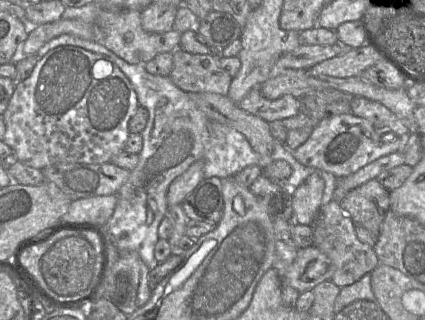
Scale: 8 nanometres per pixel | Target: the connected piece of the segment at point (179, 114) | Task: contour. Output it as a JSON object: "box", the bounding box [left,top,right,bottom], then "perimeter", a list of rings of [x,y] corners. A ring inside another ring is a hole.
{"box":[103,52,259,267],"perimeter":[[[113,52],[105,56],[116,64],[130,80],[140,106],[149,112],[148,121],[140,133],[142,150],[137,166],[117,193],[113,215],[103,227],[120,251],[135,251],[149,267],[156,266],[154,249],[158,227],[168,211],[167,192],[175,178],[185,173],[196,161],[203,161],[204,178],[233,178],[247,166],[259,166],[258,155],[237,130],[210,120],[196,107],[189,93],[178,88],[170,77],[152,75],[142,64],[130,64]]]}

